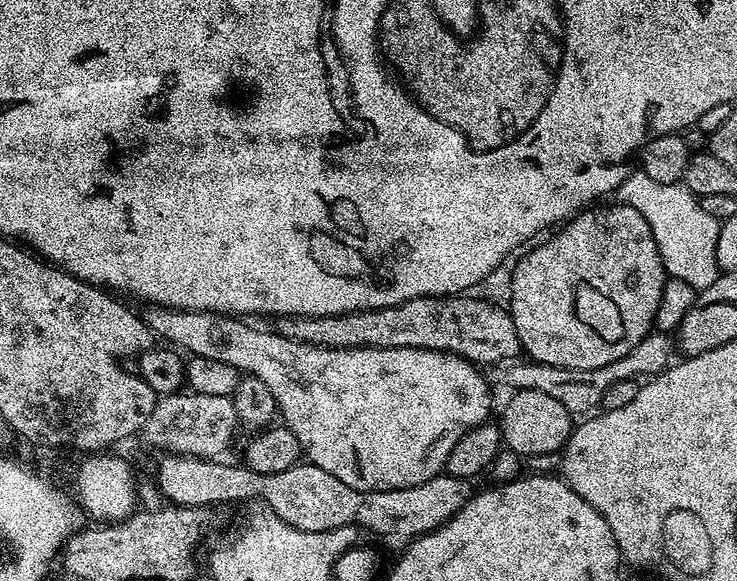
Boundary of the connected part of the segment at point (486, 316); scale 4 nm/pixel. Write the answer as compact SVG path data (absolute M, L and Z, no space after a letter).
M476 294L423 296L398 306L337 316L282 316L274 328L281 336L319 348L425 348L452 352L477 366L503 366L515 361L522 349L511 311L472 295Z

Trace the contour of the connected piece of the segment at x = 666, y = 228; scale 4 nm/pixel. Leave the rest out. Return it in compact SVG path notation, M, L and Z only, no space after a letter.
M634 170L620 184L617 199L638 210L654 234L665 273L701 292L713 285L720 275L717 266L717 240L721 223L710 217L699 199L685 185L654 182L643 170Z

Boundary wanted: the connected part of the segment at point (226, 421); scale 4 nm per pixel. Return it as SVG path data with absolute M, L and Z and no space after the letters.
M181 390L157 399L154 414L146 418L142 439L152 448L161 448L160 452L164 454L216 460L224 456L223 452L227 450L236 428L238 421L233 397Z

